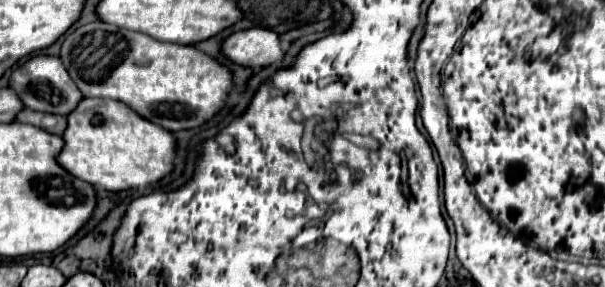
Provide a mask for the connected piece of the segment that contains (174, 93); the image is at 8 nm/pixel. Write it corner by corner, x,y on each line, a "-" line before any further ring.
103,22
69,28
63,34
61,62
65,64
69,76
73,78
73,82
77,84
77,88
83,92
85,98
99,96
99,98
119,100
127,104
133,112
137,112
141,118
171,132
183,128
197,128
203,122
207,122
221,108
223,98
231,88
231,72
211,56
199,52
197,48
173,42
159,42
151,36

